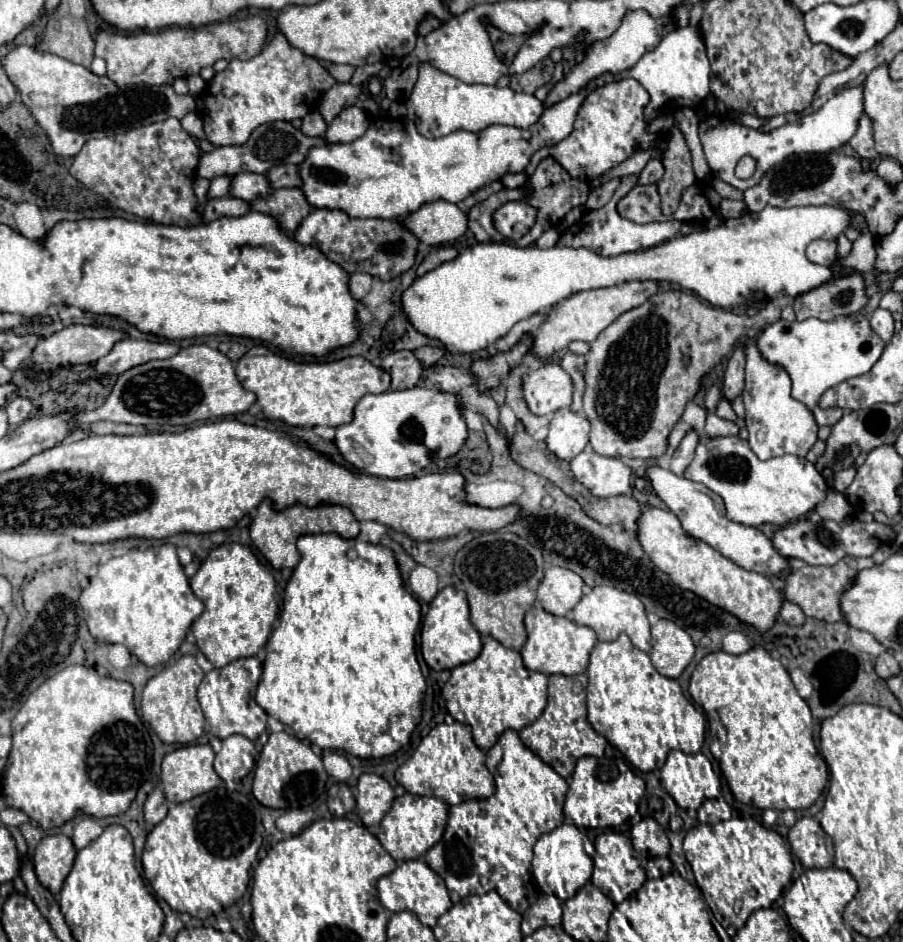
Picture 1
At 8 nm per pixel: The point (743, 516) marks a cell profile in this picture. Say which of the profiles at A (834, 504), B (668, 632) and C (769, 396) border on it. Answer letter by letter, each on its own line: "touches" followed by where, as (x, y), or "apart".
A: touches (821, 500)
B: apart
C: touches (773, 456)

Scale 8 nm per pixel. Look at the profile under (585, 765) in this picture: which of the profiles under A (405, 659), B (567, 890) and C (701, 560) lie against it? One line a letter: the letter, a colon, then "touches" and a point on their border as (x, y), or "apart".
A: apart
B: touches (575, 825)
C: apart

